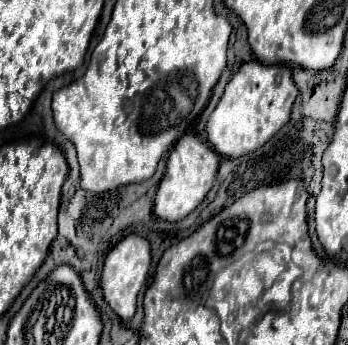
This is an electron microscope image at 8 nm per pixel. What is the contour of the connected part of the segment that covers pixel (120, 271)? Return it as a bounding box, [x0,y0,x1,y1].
[101,234,151,320]

